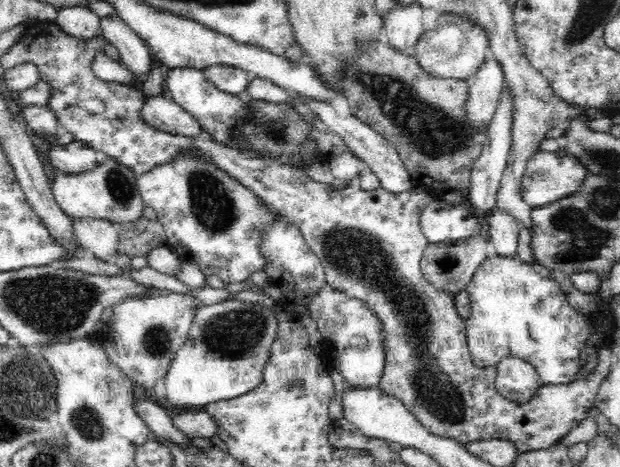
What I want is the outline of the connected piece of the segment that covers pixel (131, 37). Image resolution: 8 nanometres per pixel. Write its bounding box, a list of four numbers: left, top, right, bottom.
[99,17,152,82]

